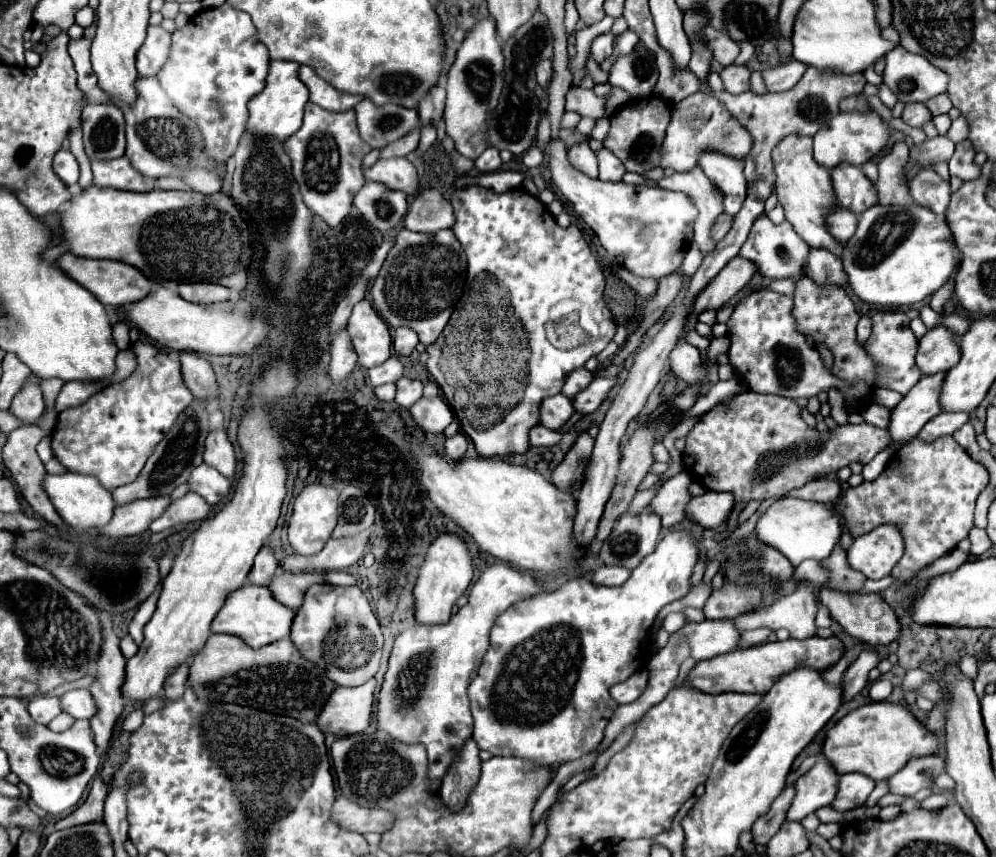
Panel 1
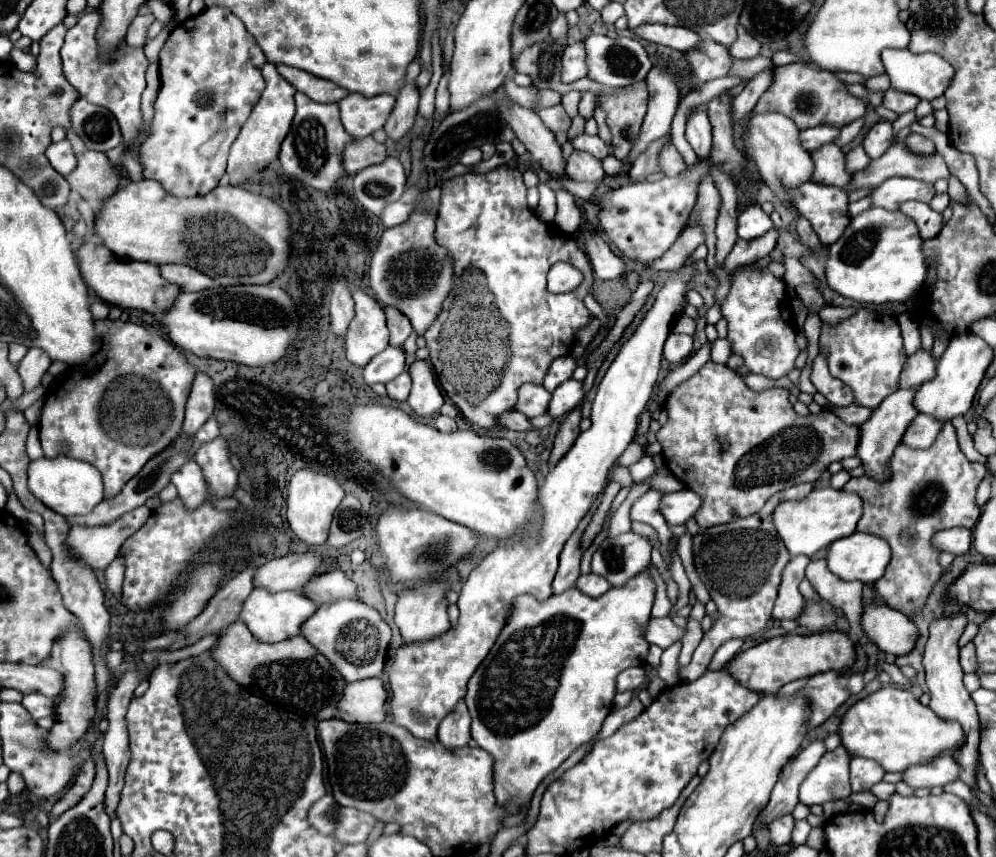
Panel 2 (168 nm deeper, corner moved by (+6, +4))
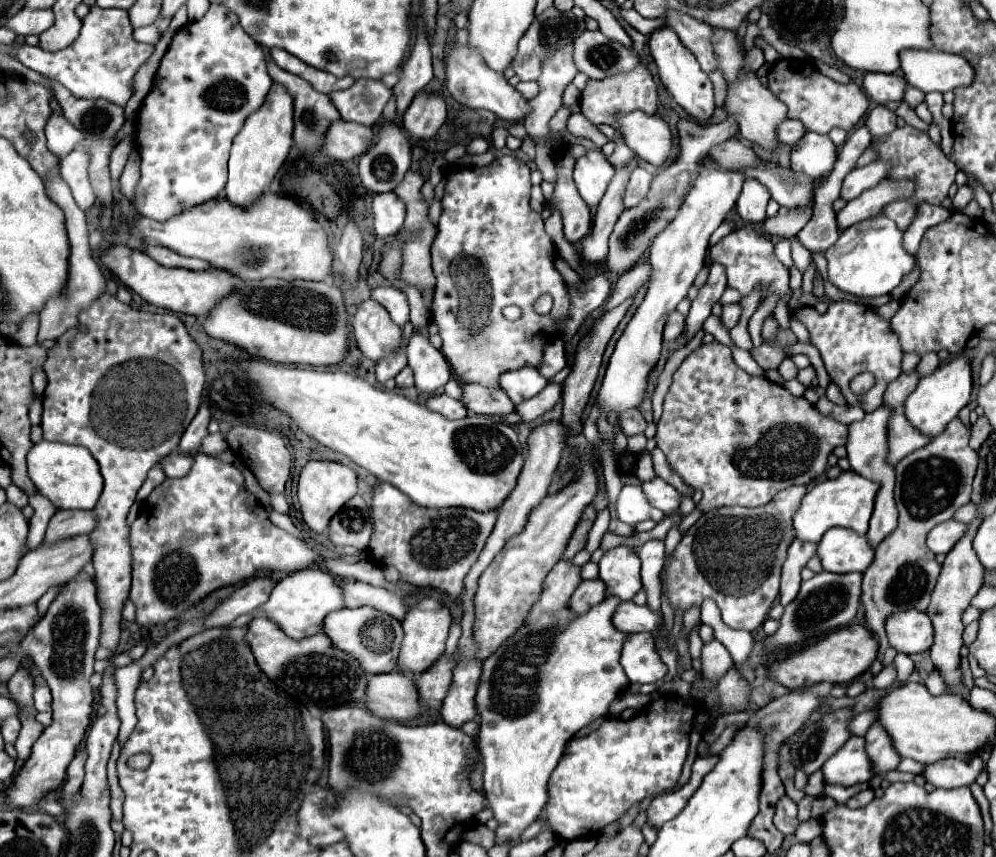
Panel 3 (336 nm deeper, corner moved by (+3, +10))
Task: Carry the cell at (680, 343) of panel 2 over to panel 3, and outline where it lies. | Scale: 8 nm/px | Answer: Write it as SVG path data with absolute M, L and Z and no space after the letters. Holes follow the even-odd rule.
M675 311L675 313L671 313L671 317L667 319L663 339L665 339L665 341L677 341L677 339L681 337L683 329L685 329L685 317L683 317L679 311Z

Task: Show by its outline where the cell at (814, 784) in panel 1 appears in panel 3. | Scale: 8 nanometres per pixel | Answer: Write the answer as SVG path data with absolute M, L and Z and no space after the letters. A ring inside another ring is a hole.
M851 737L831 759L821 767L823 781L827 785L851 787L855 783L865 783L873 777L871 763L865 755L863 737Z

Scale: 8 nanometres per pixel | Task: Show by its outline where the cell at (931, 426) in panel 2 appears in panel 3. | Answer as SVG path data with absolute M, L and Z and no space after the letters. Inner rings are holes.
M895 411L891 417L891 425L889 425L889 457L891 463L895 465L897 461L901 461L905 455L913 453L915 449L925 447L931 441L931 437L919 433L919 429L913 429L911 423L907 421L907 417L903 415L903 411Z

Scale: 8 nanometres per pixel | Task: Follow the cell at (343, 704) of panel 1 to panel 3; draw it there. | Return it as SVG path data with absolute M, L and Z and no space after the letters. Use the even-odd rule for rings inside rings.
M397 671L369 675L363 703L373 715L393 721L413 719L421 711L413 679Z

